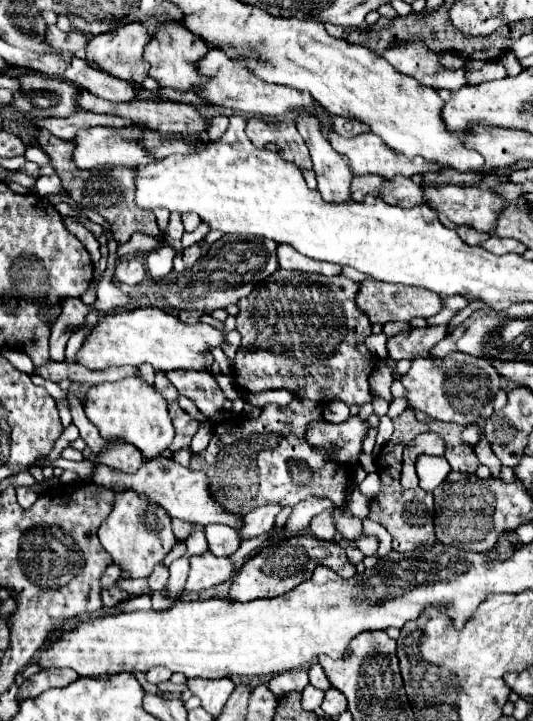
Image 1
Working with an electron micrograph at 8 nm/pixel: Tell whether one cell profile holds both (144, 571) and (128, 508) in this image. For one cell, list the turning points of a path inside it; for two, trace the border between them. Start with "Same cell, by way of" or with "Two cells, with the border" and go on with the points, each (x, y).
Same cell, by way of (130, 540)

